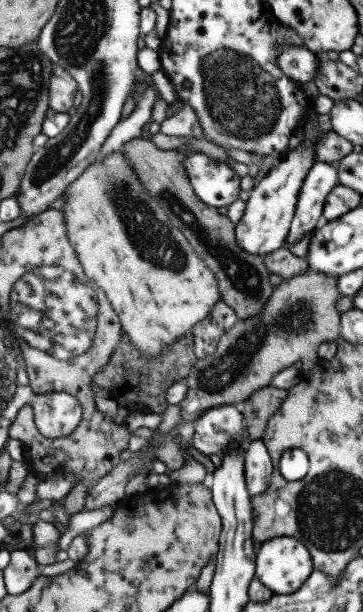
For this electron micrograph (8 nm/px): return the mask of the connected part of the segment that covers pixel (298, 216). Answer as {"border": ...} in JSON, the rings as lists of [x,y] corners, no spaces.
{"border":[[[318,162],[304,179],[286,244],[299,241],[323,222],[323,208],[328,194],[339,183],[335,164]]]}

